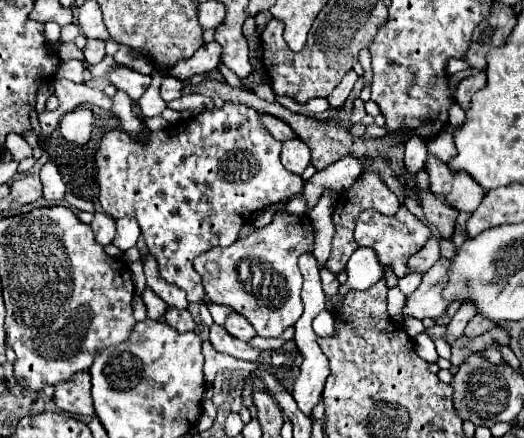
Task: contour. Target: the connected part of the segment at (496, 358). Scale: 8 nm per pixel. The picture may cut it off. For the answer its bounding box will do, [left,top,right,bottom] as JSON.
[480,342,504,364]

